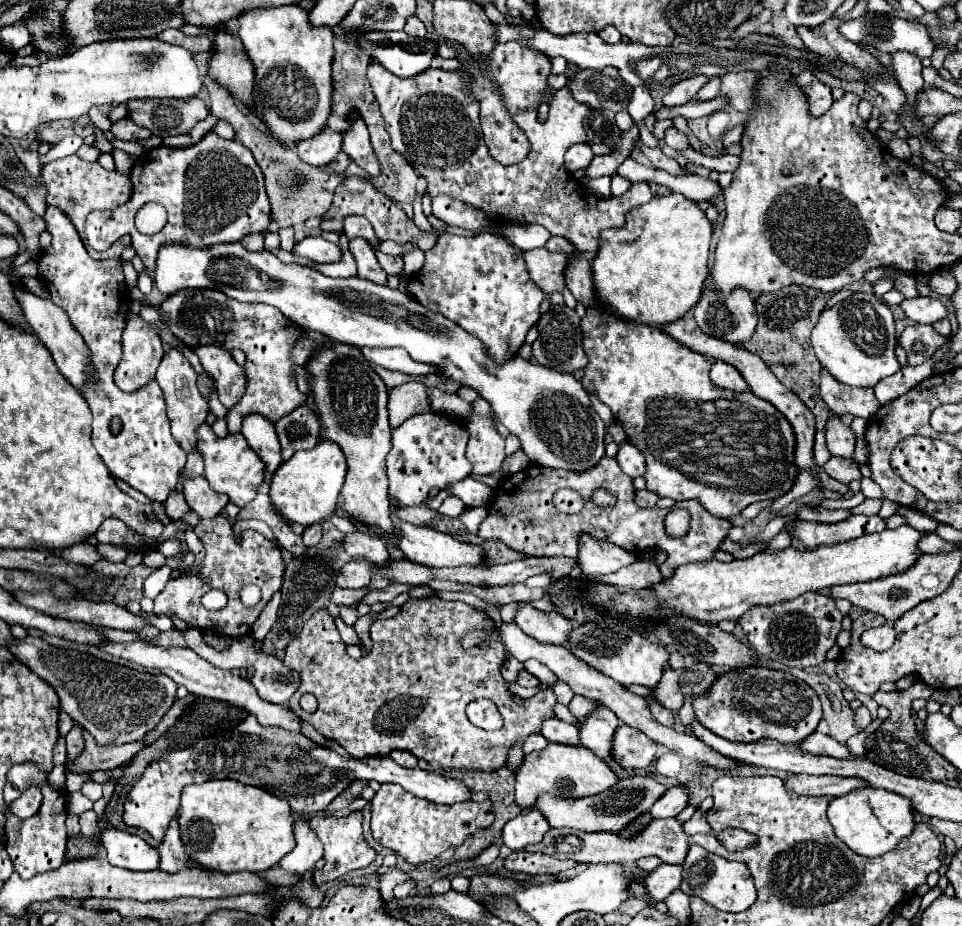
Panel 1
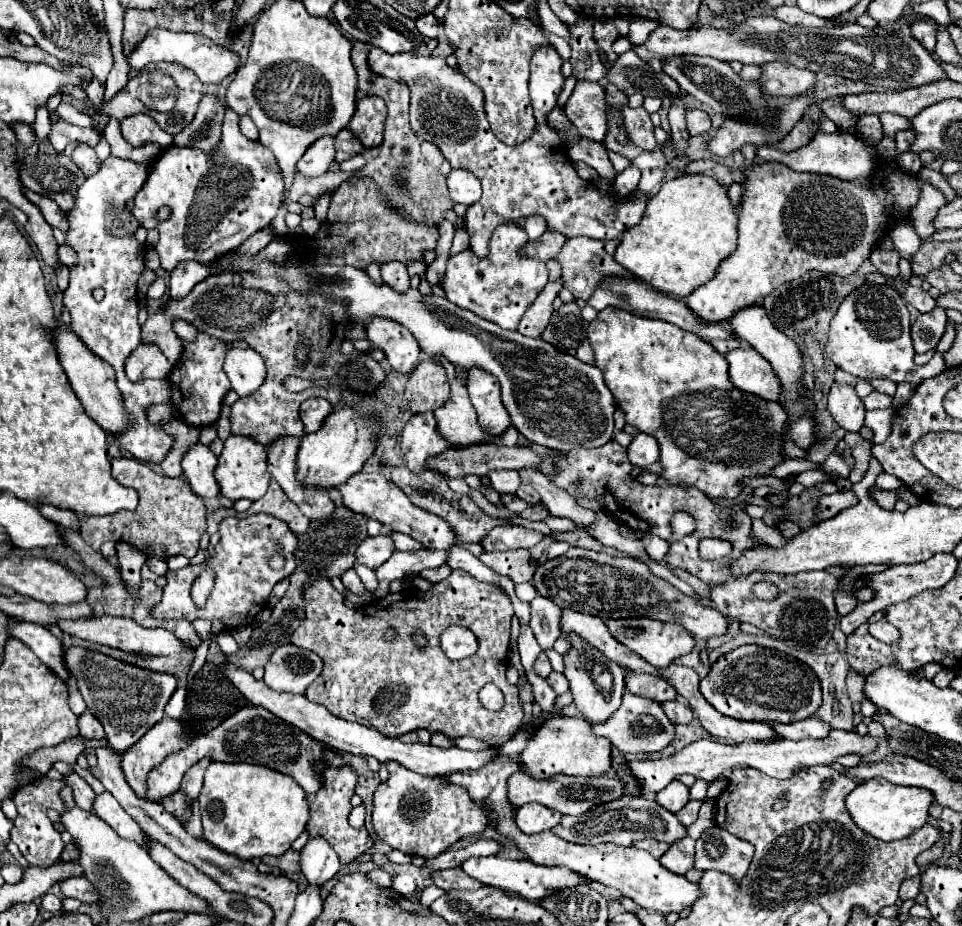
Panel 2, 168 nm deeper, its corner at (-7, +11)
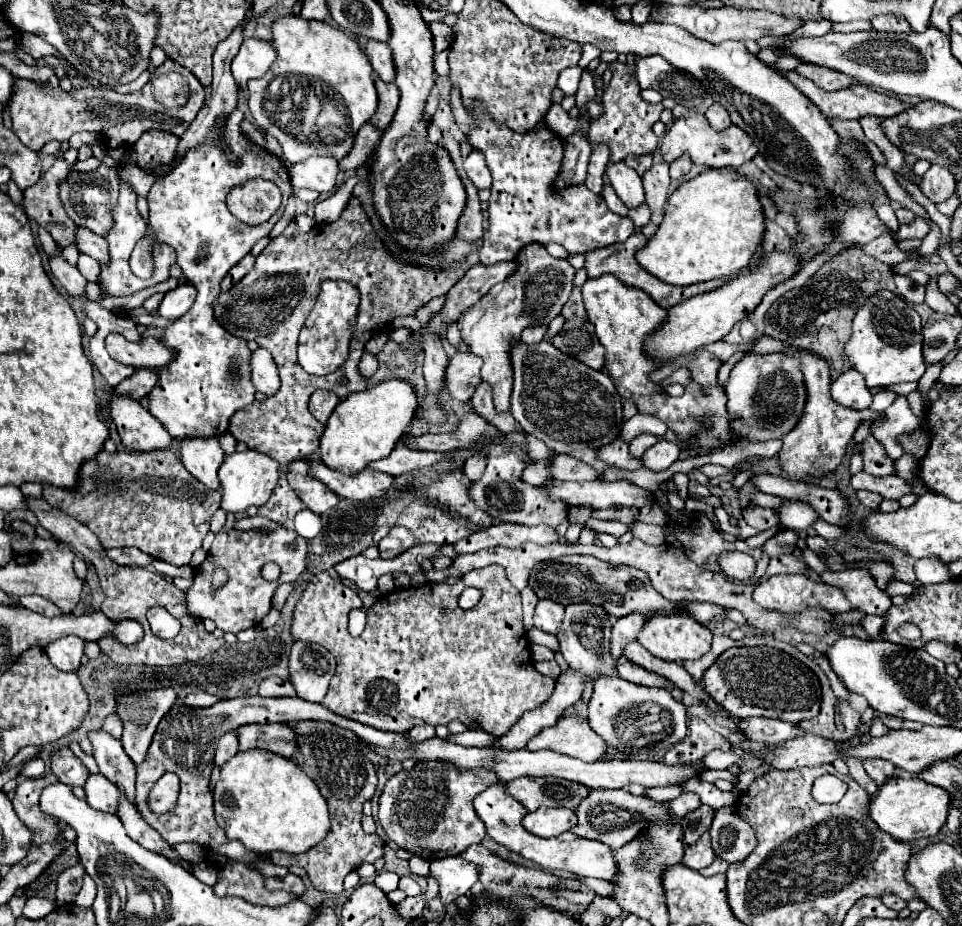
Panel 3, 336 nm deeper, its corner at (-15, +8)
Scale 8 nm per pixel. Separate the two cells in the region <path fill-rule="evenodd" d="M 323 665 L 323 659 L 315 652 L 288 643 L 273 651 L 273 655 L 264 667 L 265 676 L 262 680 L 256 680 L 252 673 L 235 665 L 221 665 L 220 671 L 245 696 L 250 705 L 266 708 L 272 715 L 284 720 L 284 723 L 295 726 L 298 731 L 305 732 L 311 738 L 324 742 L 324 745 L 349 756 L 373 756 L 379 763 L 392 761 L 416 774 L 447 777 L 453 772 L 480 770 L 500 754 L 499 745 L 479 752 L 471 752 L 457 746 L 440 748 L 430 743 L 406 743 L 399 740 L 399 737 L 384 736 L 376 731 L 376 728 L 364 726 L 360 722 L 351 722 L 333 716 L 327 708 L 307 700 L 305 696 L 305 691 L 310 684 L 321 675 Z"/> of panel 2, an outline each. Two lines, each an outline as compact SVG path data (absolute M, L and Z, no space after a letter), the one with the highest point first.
M288 643L279 646L273 651L273 655L264 667L264 681L273 690L305 695L305 691L309 688L310 684L321 675L323 665L323 659L315 652Z
M221 665L220 671L245 696L250 705L266 708L272 715L284 720L284 723L295 726L298 731L305 732L311 738L324 742L324 745L328 745L335 751L346 753L349 756L373 756L373 758L377 758L379 763L392 761L398 763L400 767L412 770L416 774L447 777L453 772L480 770L480 768L484 768L484 766L493 762L495 757L500 754L499 745L479 752L471 752L457 746L440 748L430 743L406 743L399 740L399 737L384 736L381 732L376 731L376 728L364 726L360 722L339 719L337 716L333 716L331 712L328 712L327 708L307 700L305 695L273 690L265 684L264 679L256 680L252 673L246 672L246 670L242 670L242 668L235 665Z

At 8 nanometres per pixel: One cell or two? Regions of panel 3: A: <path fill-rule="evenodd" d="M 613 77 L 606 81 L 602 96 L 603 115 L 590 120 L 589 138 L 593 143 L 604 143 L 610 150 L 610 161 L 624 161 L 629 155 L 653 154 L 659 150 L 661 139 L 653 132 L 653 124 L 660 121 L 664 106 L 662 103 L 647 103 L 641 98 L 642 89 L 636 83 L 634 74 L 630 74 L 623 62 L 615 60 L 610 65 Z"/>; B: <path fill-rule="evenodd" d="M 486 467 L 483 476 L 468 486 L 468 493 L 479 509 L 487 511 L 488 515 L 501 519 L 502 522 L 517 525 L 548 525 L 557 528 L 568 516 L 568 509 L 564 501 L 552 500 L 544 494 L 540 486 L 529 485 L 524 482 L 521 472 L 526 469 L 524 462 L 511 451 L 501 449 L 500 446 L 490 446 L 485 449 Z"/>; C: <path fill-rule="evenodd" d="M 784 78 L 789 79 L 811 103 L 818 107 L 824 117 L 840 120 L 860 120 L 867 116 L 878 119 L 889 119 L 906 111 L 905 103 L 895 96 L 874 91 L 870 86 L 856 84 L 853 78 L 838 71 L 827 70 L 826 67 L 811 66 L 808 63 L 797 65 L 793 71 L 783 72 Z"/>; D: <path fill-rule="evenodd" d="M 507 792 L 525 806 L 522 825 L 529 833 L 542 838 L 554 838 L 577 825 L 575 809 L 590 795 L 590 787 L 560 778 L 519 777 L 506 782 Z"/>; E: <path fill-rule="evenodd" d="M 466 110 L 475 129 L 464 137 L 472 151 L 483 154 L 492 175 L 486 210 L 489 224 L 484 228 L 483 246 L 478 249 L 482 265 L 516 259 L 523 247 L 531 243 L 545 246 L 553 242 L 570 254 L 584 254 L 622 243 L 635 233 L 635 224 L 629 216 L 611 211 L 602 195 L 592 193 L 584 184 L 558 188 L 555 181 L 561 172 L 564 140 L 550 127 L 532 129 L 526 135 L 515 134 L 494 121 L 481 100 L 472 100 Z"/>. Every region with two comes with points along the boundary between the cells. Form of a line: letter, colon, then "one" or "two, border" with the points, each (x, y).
A: one
B: one
C: two, border (793, 71), (828, 91), (836, 91), (855, 84)
D: two, border (526, 812), (539, 807), (563, 807), (570, 808), (574, 812)
E: one

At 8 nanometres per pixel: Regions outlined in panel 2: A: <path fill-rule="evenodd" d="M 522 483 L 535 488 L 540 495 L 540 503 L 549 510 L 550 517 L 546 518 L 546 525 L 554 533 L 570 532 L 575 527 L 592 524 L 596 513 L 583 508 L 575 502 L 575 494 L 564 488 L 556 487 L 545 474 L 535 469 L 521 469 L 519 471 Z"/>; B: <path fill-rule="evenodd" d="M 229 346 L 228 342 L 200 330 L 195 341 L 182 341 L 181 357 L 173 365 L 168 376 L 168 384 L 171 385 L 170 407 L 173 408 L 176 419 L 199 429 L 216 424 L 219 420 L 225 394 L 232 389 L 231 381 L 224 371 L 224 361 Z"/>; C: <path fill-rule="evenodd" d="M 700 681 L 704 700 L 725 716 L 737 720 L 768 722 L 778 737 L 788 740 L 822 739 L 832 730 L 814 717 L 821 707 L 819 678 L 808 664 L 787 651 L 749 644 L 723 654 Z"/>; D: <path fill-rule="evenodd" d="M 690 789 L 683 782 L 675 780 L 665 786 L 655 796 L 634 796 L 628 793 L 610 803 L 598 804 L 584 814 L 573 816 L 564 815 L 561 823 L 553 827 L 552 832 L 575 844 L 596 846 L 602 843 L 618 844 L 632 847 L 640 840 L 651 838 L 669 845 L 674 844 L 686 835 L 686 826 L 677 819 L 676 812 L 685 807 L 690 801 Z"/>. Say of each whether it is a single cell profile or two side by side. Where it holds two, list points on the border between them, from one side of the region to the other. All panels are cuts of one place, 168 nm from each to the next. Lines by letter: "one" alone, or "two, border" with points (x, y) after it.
A: two, border (550, 516), (564, 516), (575, 526)
B: one
C: two, border (813, 717), (810, 716), (789, 723), (779, 721), (768, 722)
D: two, border (655, 796), (655, 800), (664, 809), (668, 809), (675, 814)

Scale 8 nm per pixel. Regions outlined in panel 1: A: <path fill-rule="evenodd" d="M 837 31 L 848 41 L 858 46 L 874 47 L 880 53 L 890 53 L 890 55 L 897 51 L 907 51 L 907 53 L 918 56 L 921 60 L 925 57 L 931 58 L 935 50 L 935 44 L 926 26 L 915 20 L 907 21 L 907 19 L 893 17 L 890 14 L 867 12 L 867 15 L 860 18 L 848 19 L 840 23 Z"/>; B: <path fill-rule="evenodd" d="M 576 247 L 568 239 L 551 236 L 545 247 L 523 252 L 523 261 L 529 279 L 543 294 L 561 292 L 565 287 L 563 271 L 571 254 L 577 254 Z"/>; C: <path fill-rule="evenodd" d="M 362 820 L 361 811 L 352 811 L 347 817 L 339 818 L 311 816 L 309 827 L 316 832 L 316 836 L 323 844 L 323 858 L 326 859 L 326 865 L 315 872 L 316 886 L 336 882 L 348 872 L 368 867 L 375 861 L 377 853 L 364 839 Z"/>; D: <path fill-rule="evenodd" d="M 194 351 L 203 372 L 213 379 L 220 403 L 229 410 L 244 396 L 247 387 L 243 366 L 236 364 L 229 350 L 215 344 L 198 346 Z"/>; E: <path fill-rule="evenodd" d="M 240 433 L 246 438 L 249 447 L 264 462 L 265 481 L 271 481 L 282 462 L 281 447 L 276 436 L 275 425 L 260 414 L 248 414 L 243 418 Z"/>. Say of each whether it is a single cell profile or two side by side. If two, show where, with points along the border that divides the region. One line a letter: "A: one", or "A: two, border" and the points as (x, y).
A: one
B: two, border (545, 245), (549, 250), (561, 251), (568, 256)
C: one
D: one
E: one

